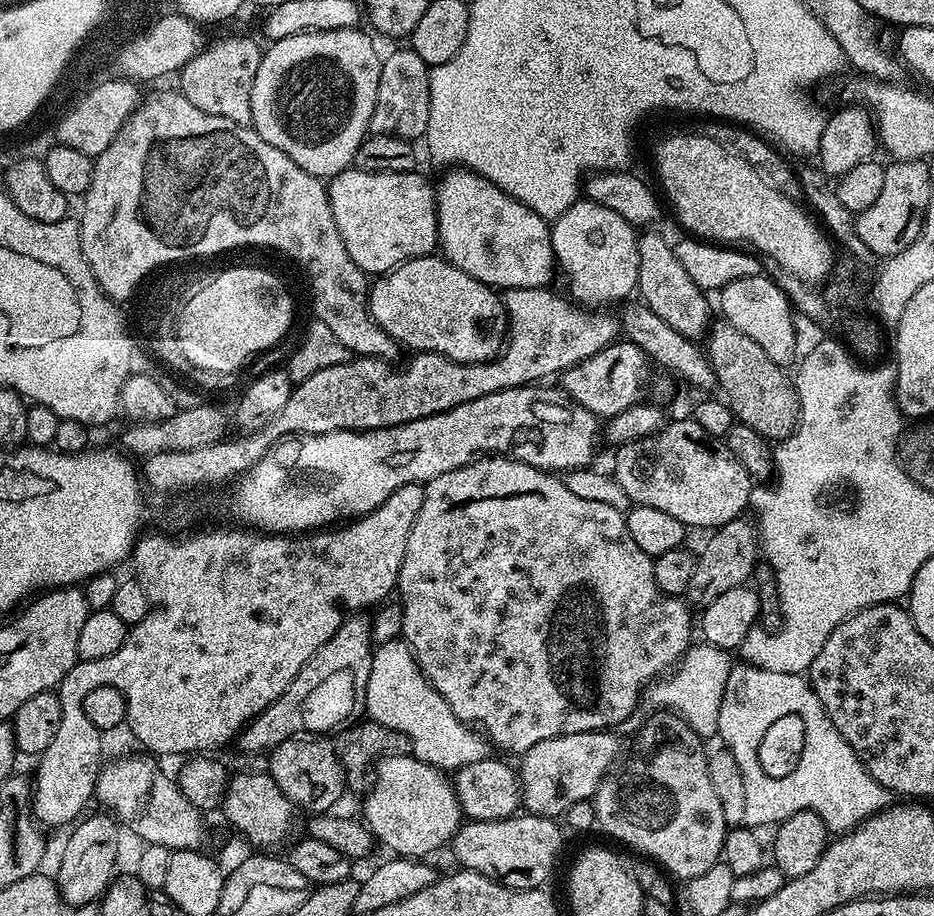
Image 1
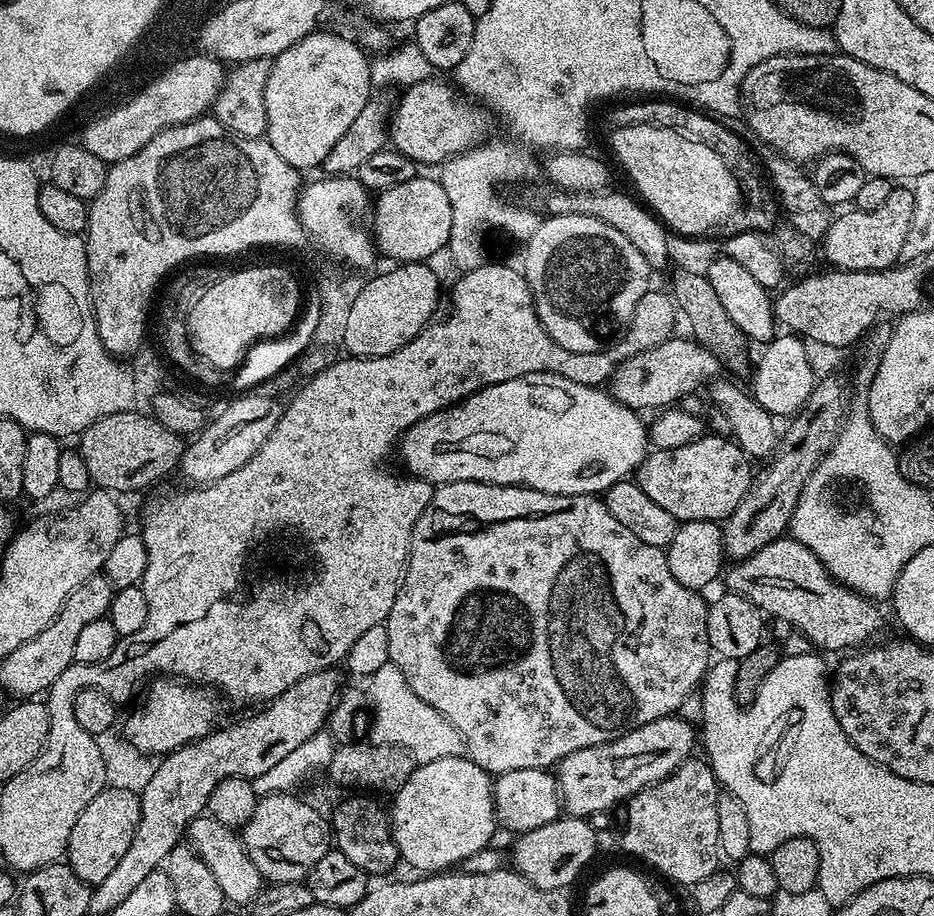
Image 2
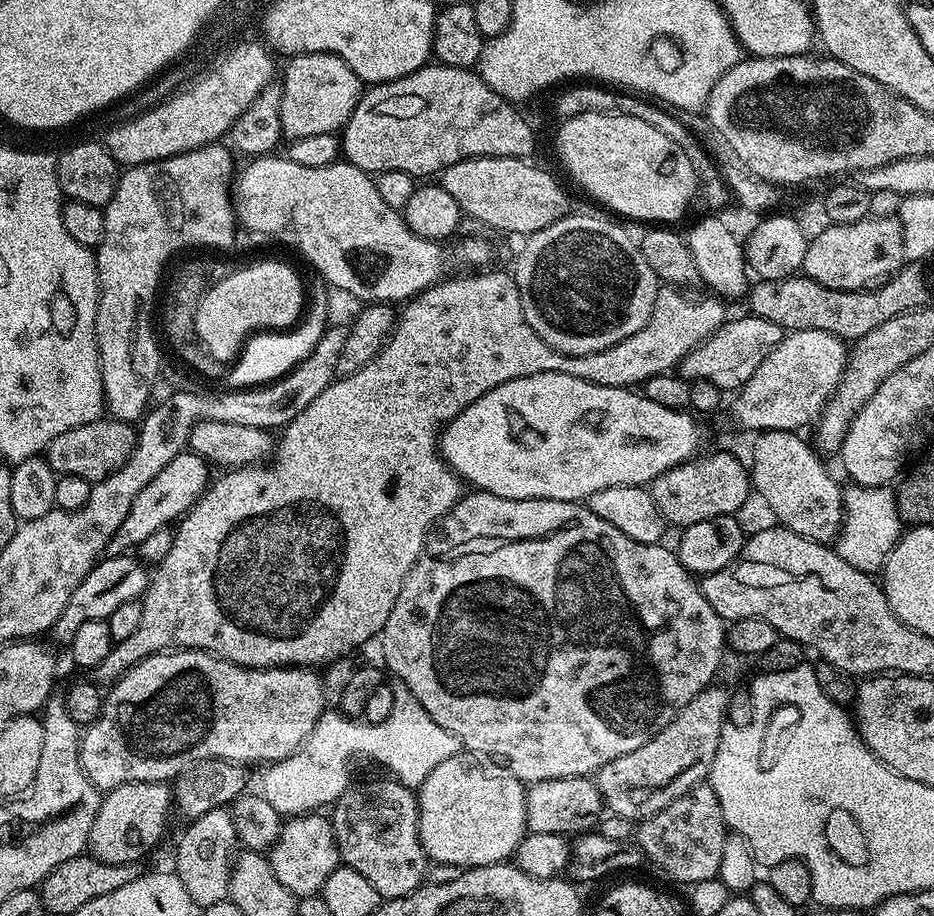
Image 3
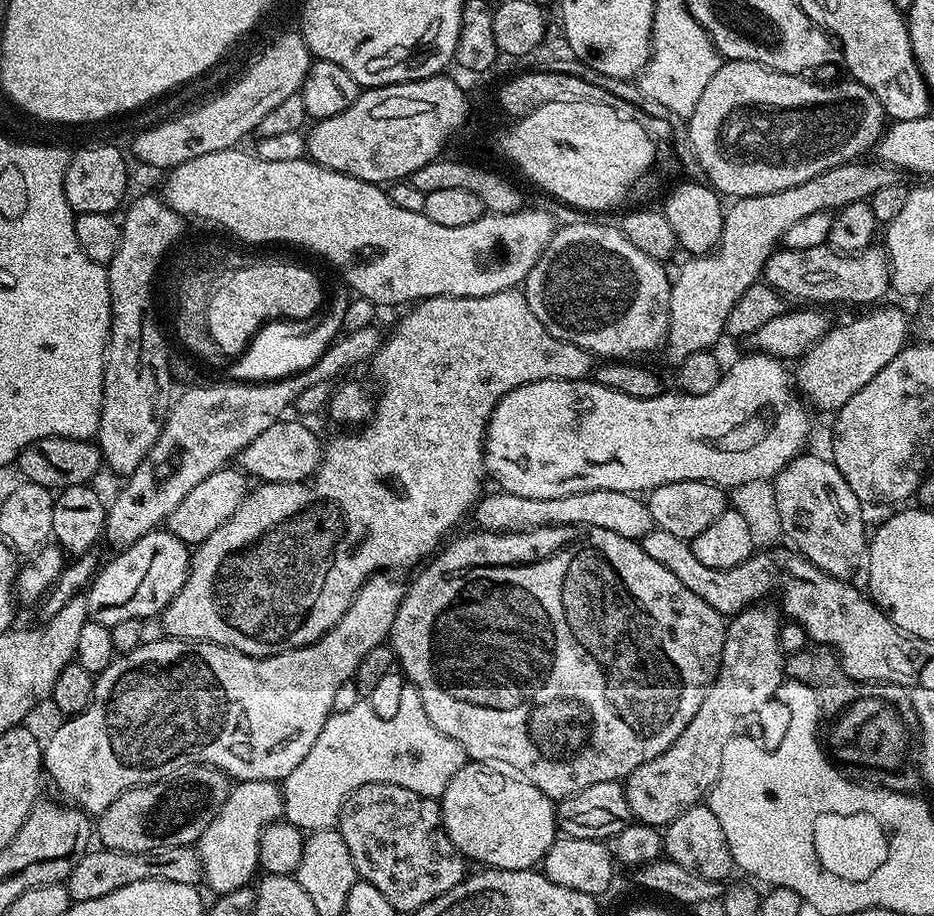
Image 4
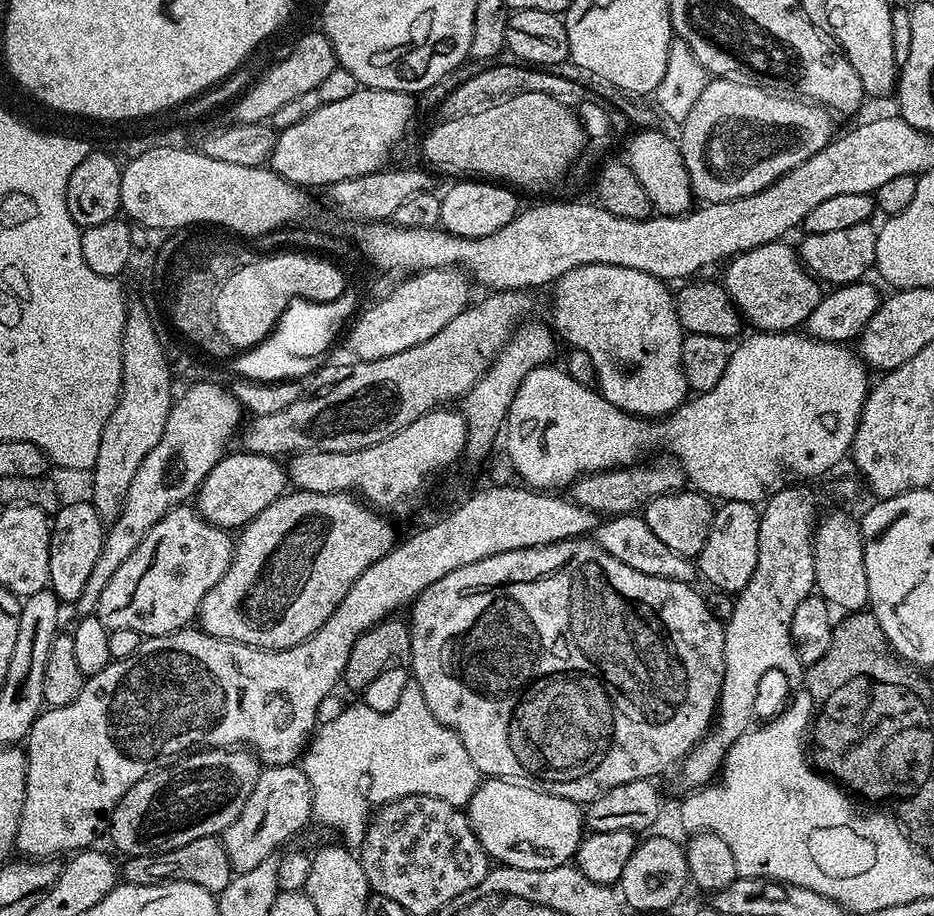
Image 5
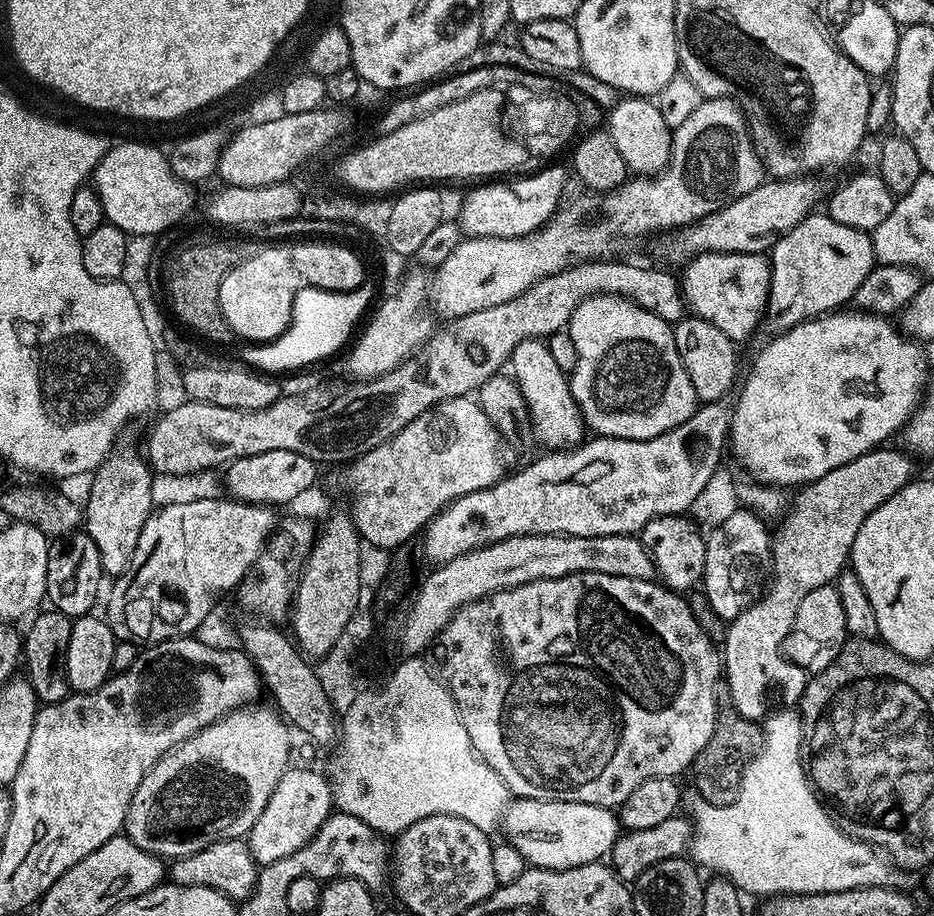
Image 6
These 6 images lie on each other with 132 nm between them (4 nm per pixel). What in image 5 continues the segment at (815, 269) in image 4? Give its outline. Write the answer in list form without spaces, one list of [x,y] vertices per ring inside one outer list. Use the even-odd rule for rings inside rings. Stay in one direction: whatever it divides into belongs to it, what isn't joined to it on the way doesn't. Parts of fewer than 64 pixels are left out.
[[[779,239],[769,244],[763,244],[752,248],[749,252],[741,252],[740,255],[731,257],[723,265],[725,268],[722,283],[725,291],[728,292],[728,298],[735,304],[741,317],[749,325],[753,324],[753,329],[756,332],[791,332],[799,329],[801,326],[807,325],[810,314],[822,299],[821,281],[817,280],[805,268],[804,261],[800,259],[799,251],[793,245],[791,248],[790,245],[784,243],[788,242]]]

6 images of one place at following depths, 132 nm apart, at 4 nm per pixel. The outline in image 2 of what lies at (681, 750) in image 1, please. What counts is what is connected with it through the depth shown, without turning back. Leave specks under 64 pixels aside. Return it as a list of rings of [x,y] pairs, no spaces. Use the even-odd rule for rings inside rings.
[[[690,758],[678,766],[676,772],[671,772],[666,779],[649,788],[644,788],[631,796],[623,805],[624,817],[619,817],[620,844],[632,856],[653,864],[664,877],[673,885],[685,884],[691,886],[702,882],[709,874],[714,874],[720,867],[722,853],[718,846],[718,798],[722,791],[716,782],[716,776],[712,773],[707,759]]]

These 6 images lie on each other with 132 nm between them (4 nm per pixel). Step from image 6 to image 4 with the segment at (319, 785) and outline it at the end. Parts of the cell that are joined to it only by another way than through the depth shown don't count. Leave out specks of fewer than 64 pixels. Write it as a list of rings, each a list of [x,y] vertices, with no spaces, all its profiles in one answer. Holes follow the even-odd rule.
[[[241,780],[231,785],[226,802],[218,810],[218,814],[206,826],[206,830],[200,835],[198,851],[202,870],[202,880],[212,894],[233,892],[238,888],[247,888],[253,883],[260,867],[260,830],[274,820],[281,819],[284,814],[284,793],[281,785],[274,780]]]

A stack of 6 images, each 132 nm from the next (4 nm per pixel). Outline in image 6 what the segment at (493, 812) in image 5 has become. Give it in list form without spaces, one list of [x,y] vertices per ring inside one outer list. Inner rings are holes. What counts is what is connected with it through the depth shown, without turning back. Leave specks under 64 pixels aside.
[[[516,798],[504,811],[502,833],[516,847],[516,852],[533,868],[550,870],[570,870],[574,866],[586,866],[603,861],[611,853],[622,829],[617,813],[611,808],[586,802],[566,802],[565,800],[535,800],[534,798]]]

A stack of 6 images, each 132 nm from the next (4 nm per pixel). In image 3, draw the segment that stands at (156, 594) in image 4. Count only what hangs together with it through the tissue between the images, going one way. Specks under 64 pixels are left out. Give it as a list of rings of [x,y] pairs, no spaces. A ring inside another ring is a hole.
[[[135,555],[108,556],[101,559],[92,567],[90,574],[86,574],[86,578],[78,586],[78,590],[74,590],[66,610],[62,610],[62,614],[56,619],[54,635],[64,642],[71,641],[74,630],[78,630],[78,626],[82,626],[82,622],[107,620],[110,614],[114,614],[114,610],[118,610],[118,606],[131,600],[140,600],[148,591],[149,581],[149,569]]]

